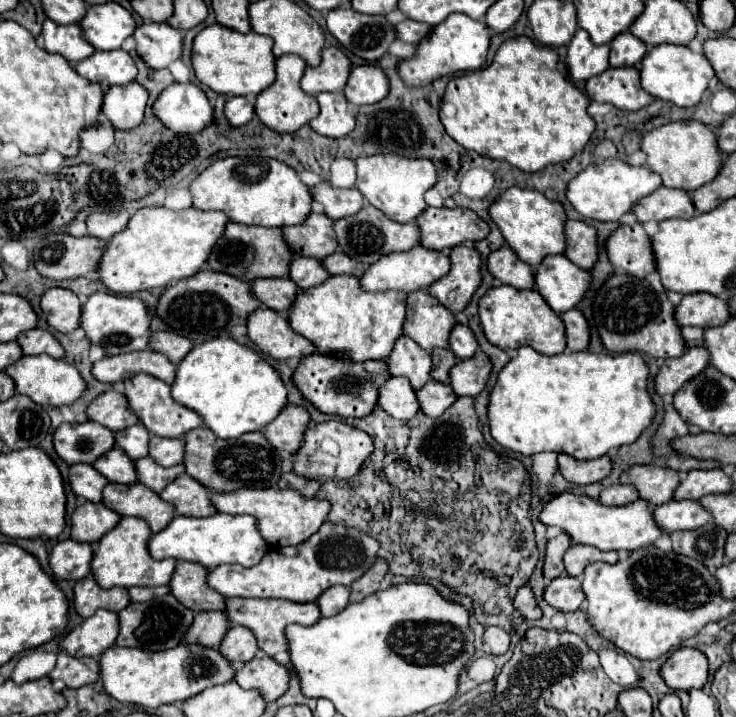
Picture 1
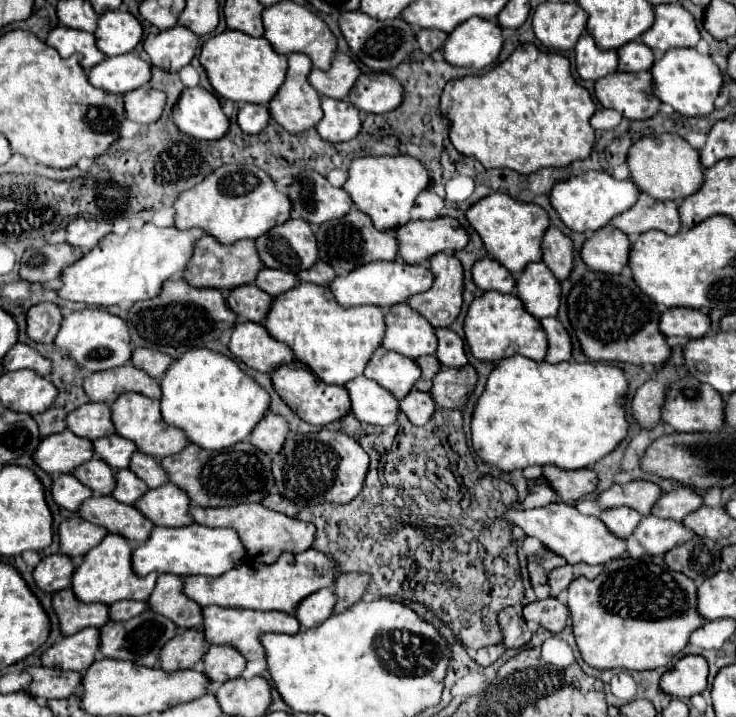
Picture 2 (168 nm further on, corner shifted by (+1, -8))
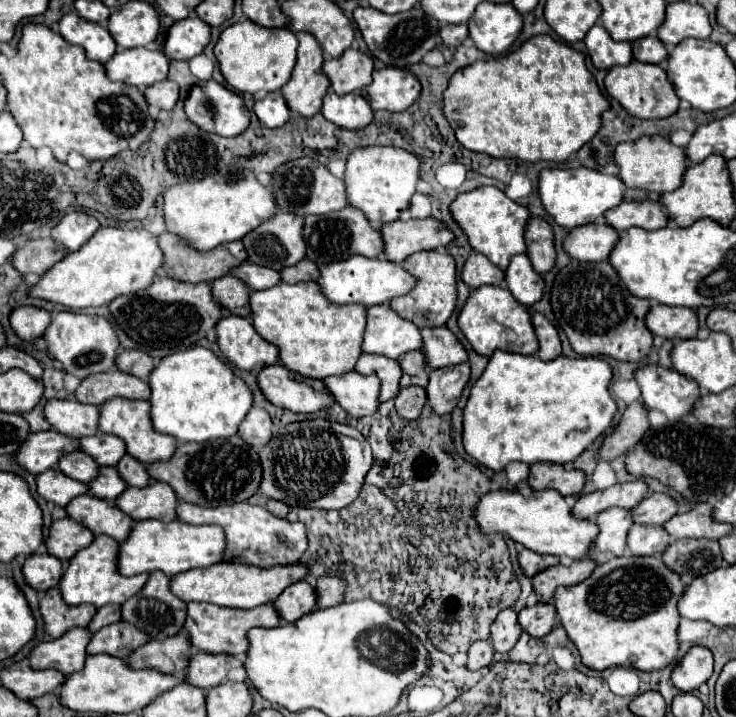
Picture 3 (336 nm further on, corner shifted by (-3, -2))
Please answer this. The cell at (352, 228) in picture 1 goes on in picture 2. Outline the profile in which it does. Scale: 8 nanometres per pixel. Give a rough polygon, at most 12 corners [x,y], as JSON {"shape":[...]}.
{"shape":[[350,210],[316,228],[318,258],[346,272],[398,256],[394,234]]}

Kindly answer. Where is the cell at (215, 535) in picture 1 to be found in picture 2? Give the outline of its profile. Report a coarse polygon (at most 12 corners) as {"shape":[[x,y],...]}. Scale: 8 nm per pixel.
{"shape":[[154,526],[138,576],[220,576],[246,550],[230,528]]}

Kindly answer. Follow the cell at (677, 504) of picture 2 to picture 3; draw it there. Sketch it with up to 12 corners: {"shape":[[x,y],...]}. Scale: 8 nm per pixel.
{"shape":[[650,494],[632,510],[638,524],[666,524],[678,512],[668,494]]}

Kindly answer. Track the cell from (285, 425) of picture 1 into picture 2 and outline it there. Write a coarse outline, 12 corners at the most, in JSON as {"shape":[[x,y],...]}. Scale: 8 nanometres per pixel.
{"shape":[[272,412],[256,424],[248,440],[274,456],[288,436],[288,424]]}

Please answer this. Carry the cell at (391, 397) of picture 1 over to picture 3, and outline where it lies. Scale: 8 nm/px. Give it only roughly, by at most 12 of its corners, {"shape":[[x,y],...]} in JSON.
{"shape":[[346,372],[324,378],[354,418],[376,414],[380,382]]}

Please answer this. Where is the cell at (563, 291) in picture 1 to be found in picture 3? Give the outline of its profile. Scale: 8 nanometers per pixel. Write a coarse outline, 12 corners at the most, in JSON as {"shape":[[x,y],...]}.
{"shape":[[526,254],[510,260],[512,296],[532,306],[544,296],[544,278]]}

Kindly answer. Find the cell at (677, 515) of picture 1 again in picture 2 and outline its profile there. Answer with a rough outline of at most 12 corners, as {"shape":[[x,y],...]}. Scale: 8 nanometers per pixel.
{"shape":[[642,516],[634,538],[652,556],[690,540],[680,522]]}

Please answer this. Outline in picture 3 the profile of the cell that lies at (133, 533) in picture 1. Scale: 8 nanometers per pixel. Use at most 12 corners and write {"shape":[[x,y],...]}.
{"shape":[[106,534],[82,548],[60,580],[66,604],[122,604],[148,574],[118,572]]}

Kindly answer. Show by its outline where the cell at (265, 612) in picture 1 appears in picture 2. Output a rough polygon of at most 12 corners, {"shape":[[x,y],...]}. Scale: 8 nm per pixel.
{"shape":[[206,606],[208,644],[232,646],[246,660],[264,660],[258,636],[294,634],[284,612]]}

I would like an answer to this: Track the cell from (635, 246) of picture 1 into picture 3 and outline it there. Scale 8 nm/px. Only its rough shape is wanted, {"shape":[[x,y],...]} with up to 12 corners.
{"shape":[[610,224],[570,230],[564,250],[580,262],[610,258],[620,234]]}

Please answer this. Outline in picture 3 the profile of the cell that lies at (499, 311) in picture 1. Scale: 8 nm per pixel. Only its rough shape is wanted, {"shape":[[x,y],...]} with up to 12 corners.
{"shape":[[476,288],[458,316],[472,348],[536,354],[526,306]]}

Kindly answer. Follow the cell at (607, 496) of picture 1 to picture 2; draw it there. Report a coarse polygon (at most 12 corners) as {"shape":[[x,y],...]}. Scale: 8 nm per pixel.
{"shape":[[612,508],[600,514],[604,526],[628,540],[640,522],[632,508]]}

